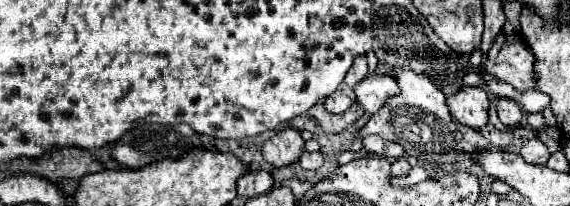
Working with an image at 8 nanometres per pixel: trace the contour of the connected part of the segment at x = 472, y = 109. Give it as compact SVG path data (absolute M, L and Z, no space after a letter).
M462 87L454 97L448 97L446 105L462 125L480 129L488 123L490 95L482 87Z

